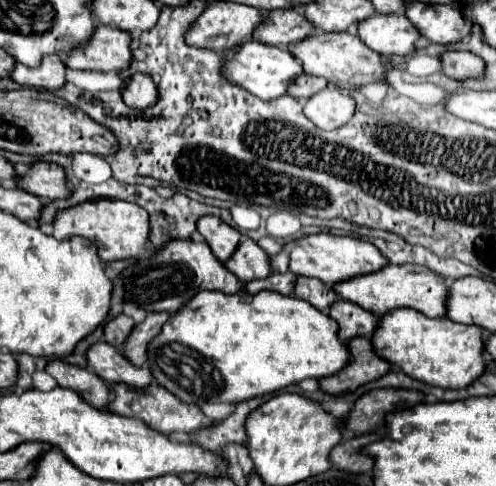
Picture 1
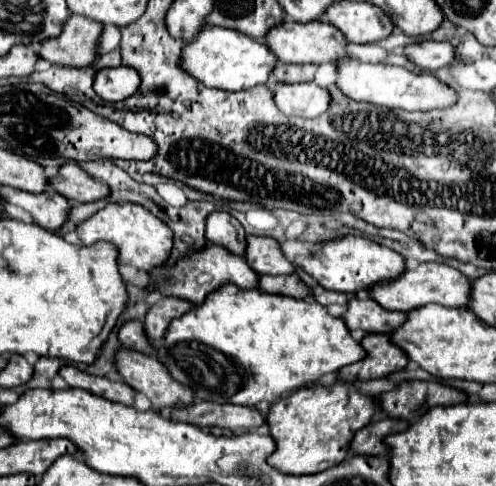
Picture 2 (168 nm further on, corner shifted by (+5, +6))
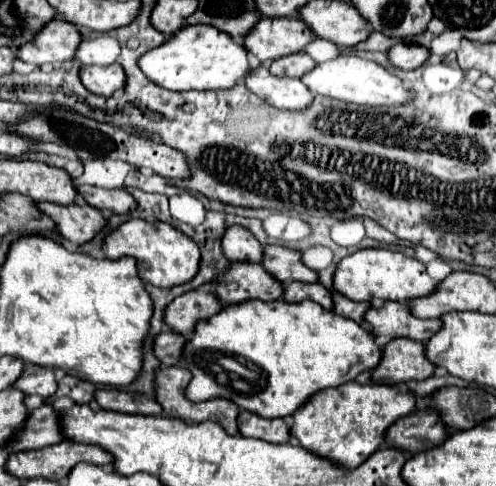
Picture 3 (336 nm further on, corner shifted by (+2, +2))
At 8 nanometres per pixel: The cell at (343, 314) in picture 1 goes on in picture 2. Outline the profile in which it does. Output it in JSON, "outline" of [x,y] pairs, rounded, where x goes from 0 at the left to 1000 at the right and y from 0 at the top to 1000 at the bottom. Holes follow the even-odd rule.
{"outline":[[[714,611],[702,623],[702,644],[694,648],[694,665],[706,681],[730,677],[738,685],[794,685],[819,660],[819,644],[778,640],[754,615]]]}

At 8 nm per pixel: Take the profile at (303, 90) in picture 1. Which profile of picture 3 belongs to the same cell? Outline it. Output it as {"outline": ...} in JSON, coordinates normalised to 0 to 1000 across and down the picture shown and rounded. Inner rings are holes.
{"outline":[[[591,113],[591,117],[567,117],[558,126],[546,130],[542,146],[554,158],[611,158],[615,150],[623,150],[639,130],[619,113]]]}

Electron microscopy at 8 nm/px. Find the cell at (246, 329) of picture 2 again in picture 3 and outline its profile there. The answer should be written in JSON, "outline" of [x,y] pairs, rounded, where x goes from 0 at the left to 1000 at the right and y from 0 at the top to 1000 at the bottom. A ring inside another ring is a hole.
{"outline":[[[571,615],[558,619],[490,619],[482,628],[462,628],[446,636],[438,648],[401,660],[393,669],[389,693],[369,714],[369,743],[377,747],[389,780],[373,796],[377,817],[446,817],[462,821],[494,846],[518,850],[538,862],[579,858],[603,833],[615,829],[623,813],[647,805],[655,796],[683,796],[700,784],[712,784],[720,767],[752,759],[768,739],[768,714],[756,710],[752,689],[740,685],[724,665],[696,656],[671,640],[647,636],[647,628],[631,619],[579,623]],[[462,735],[482,751],[502,759],[494,776],[462,763]]]}

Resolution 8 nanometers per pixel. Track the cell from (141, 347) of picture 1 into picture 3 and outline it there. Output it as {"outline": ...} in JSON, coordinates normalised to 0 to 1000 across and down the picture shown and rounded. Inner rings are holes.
{"outline":[[[389,595],[337,628],[329,665],[345,673],[353,685],[365,685],[369,693],[381,698],[389,689],[389,665],[397,665],[401,656],[425,652],[442,636],[446,632],[438,628],[438,615],[425,603]]]}

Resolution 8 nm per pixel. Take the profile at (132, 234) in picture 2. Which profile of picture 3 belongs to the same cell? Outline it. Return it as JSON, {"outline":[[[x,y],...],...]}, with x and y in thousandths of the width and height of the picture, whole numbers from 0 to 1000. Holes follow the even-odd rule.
{"outline":[[[256,451],[252,459],[244,459],[220,484],[212,484],[204,512],[220,533],[236,533],[248,525],[272,529],[280,570],[313,591],[349,591],[381,578],[397,562],[405,533],[389,492],[381,492],[341,459],[329,455],[300,459],[292,451]]]}

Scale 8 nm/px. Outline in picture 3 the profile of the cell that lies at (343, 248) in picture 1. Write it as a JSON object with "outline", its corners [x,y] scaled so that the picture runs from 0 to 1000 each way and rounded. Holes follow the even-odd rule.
{"outline":[[[724,512],[700,525],[675,553],[671,595],[708,619],[804,619],[821,623],[837,611],[865,607],[881,591],[881,578],[861,566],[849,537],[784,512]]]}

